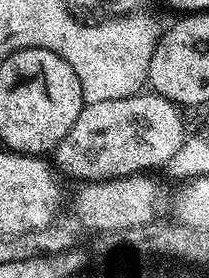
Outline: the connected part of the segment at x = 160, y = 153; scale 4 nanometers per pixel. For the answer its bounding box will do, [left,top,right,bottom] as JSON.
[53,92,185,183]

